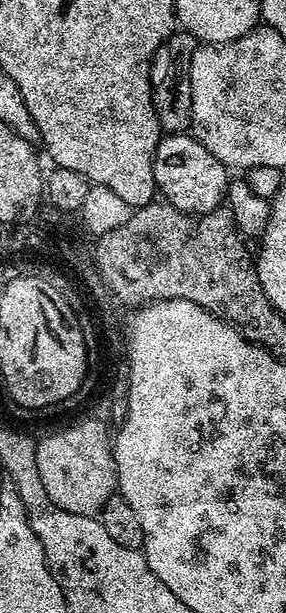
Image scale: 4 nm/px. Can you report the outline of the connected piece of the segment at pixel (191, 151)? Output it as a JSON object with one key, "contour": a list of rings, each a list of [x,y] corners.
{"contour":[[[166,134],[157,147],[153,168],[157,190],[164,202],[184,211],[186,215],[205,215],[218,210],[226,202],[230,172],[218,159],[211,157],[211,153],[207,153],[207,149],[203,149],[203,145],[192,134]]]}

